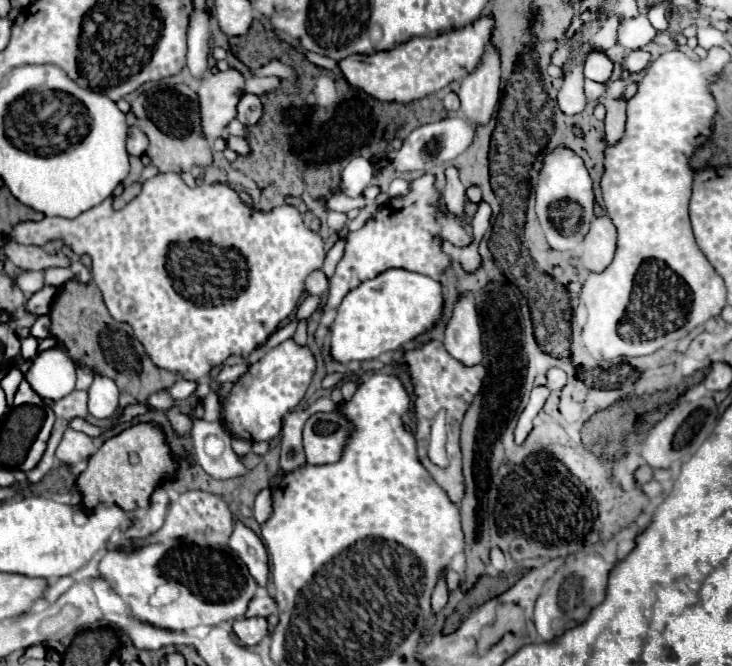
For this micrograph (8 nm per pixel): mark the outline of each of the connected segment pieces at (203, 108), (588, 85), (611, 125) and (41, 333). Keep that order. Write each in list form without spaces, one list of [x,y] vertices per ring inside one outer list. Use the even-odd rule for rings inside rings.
[[[238,70],[206,74],[198,86],[200,126],[210,142],[224,136],[228,122],[236,116],[236,104],[244,94],[244,78]]]
[[[586,80],[584,83],[584,91],[586,96],[588,96],[588,100],[596,100],[596,98],[600,98],[600,96],[602,96],[602,94],[604,94],[609,88],[608,82],[597,83]]]
[[[614,98],[606,104],[606,142],[614,144],[624,134],[624,122],[626,122],[626,98]]]
[[[38,316],[38,320],[34,322],[34,326],[30,330],[30,336],[34,336],[36,340],[44,340],[48,330],[50,330],[50,318],[48,316]]]

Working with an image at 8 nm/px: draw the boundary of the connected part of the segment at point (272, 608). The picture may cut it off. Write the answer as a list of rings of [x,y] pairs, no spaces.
[[[254,596],[246,610],[246,616],[264,616],[266,618],[270,614],[276,614],[276,604],[270,596]]]

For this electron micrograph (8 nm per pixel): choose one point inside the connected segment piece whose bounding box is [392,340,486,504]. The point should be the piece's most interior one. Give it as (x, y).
(439, 381)

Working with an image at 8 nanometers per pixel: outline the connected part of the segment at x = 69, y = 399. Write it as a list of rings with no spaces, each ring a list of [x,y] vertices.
[[[70,392],[68,396],[60,398],[54,402],[52,406],[54,414],[56,414],[56,420],[62,428],[68,426],[68,422],[74,418],[74,416],[80,416],[80,418],[86,418],[88,414],[88,408],[86,408],[86,392]]]

